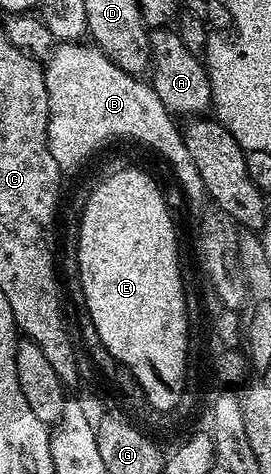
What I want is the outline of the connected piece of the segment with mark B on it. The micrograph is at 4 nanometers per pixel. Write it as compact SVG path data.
M77 41L56 44L45 58L43 74L49 91L49 155L57 159L60 171L67 174L81 168L102 145L124 137L160 153L171 164L184 195L193 204L205 201L205 183L201 183L201 175L197 175L193 159L189 159L180 126L146 80L121 71L94 43Z

